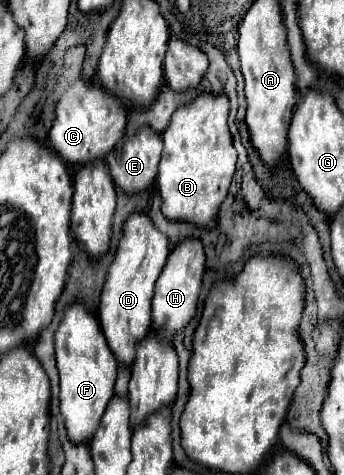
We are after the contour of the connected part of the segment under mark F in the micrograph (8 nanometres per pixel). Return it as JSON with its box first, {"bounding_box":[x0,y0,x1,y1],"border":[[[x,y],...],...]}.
{"bounding_box":[56,304,118,442],"border":[[[70,304],[56,332],[56,360],[60,370],[60,412],[72,442],[90,442],[100,418],[114,396],[118,362],[108,348],[100,322],[82,304]]]}

